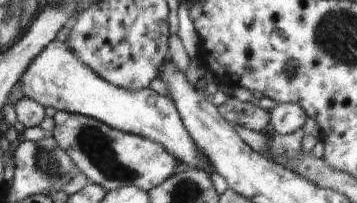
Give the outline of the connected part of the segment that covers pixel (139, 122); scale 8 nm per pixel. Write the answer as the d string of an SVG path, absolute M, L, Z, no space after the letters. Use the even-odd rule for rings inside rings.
M60 40L47 44L30 63L20 77L18 85L24 97L39 102L44 108L84 115L99 119L113 129L140 135L161 144L185 168L209 170L211 165L184 126L174 101L170 96L162 96L150 89L131 91L114 86L97 75L74 51Z

